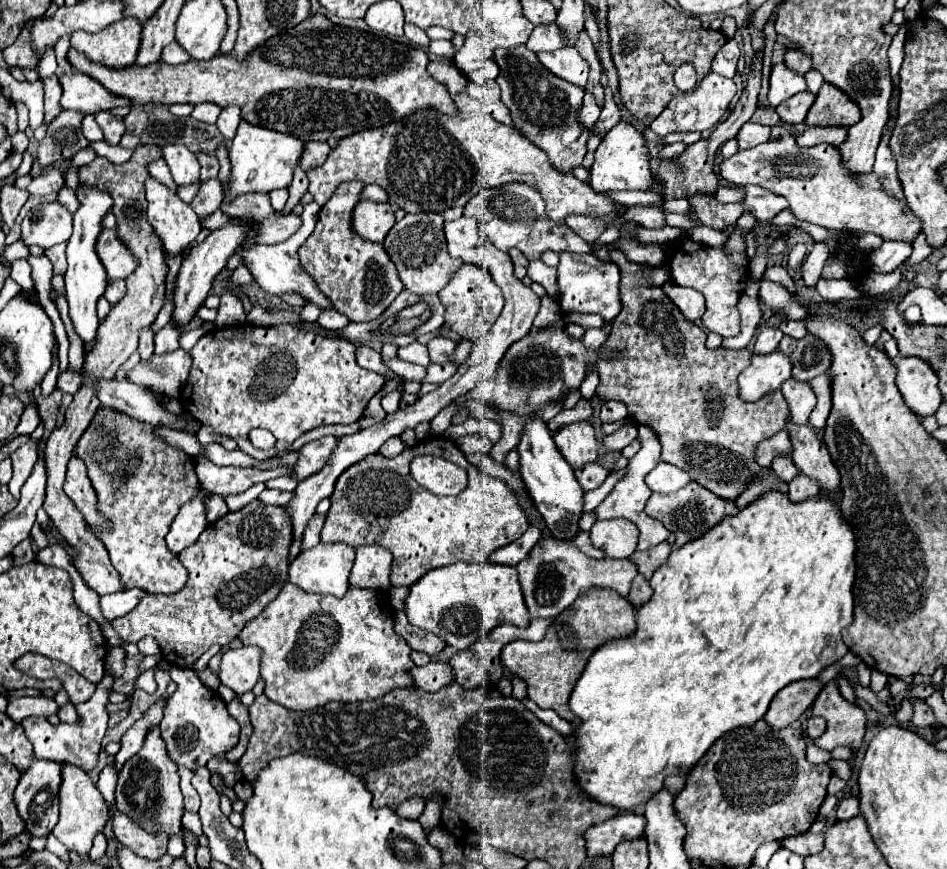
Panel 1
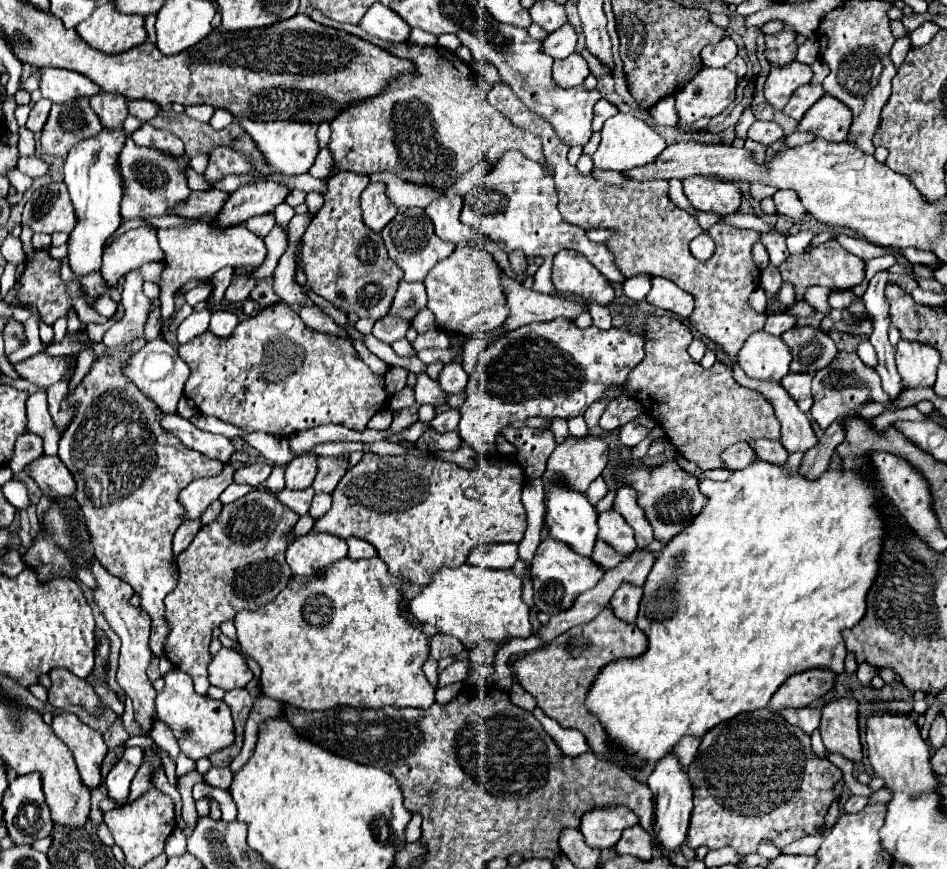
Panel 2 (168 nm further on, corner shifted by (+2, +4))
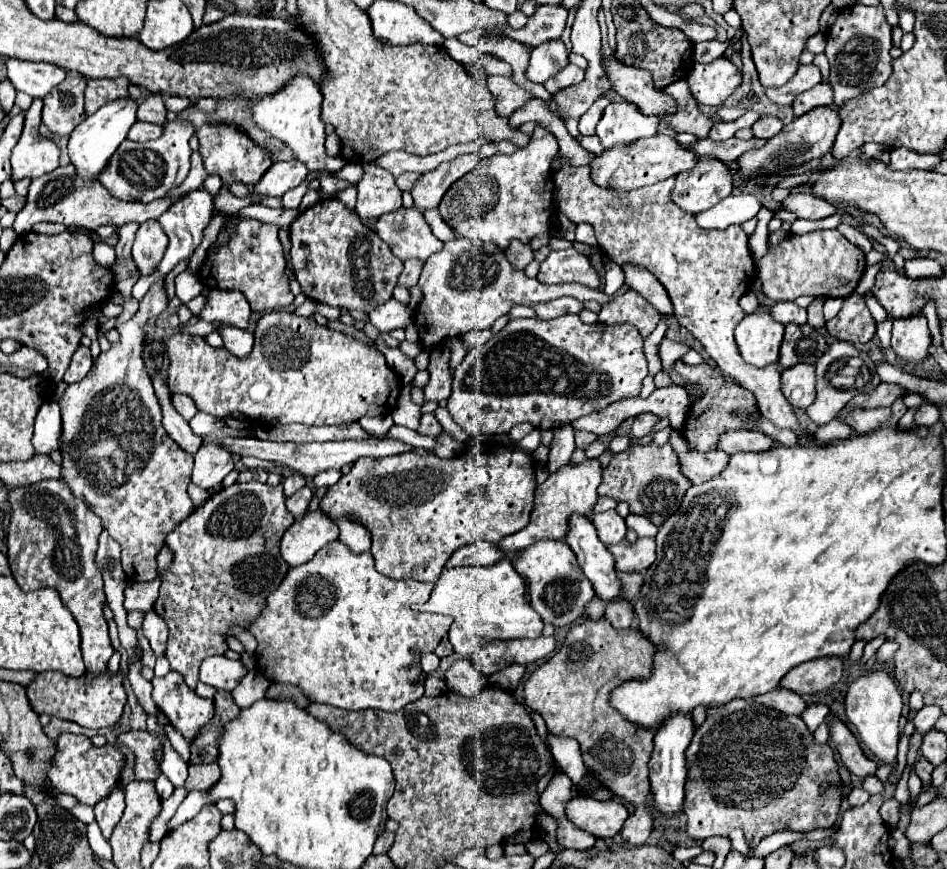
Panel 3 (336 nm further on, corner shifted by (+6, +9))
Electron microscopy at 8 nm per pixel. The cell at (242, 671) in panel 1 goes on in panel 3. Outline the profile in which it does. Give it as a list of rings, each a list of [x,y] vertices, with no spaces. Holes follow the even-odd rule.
[[[225,655],[207,657],[201,663],[201,681],[213,685],[215,689],[233,691],[245,675],[245,665],[239,659],[227,659]]]

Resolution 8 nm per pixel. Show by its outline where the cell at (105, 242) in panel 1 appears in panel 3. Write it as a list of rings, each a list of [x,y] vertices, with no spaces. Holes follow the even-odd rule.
[[[145,221],[139,225],[133,241],[133,259],[141,271],[141,275],[151,273],[151,267],[159,263],[167,249],[167,235],[157,221]]]

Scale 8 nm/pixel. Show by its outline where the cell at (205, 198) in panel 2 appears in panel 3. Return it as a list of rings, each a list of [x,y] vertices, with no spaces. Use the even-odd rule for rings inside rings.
[[[71,165],[57,167],[55,171],[33,179],[27,195],[25,207],[17,213],[15,219],[15,231],[17,235],[27,235],[35,223],[49,221],[49,223],[63,223],[65,227],[77,225],[85,229],[97,229],[101,225],[125,225],[129,221],[149,221],[157,219],[161,213],[165,213],[173,203],[177,203],[181,197],[163,197],[151,203],[141,203],[141,201],[121,201],[115,199],[101,183],[83,183]]]

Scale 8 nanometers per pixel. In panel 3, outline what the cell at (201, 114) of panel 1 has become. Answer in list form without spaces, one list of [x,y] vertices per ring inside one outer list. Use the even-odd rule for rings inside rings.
[[[165,95],[163,101],[165,101],[167,111],[173,111],[173,113],[179,113],[179,111],[183,111],[183,109],[193,105],[193,101],[187,99],[187,97],[169,97],[169,95]]]

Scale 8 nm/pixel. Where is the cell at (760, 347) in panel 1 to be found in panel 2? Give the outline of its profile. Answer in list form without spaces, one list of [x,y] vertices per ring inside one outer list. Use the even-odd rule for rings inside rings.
[[[767,310],[765,332],[779,336],[779,334],[783,334],[783,332],[795,328],[795,326],[797,326],[797,318],[795,318],[793,314],[789,314],[789,312],[785,312],[785,310],[775,310],[775,312],[769,312],[769,310]]]

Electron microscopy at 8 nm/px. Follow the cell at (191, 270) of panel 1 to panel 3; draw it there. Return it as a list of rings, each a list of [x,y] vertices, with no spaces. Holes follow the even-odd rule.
[[[299,161],[273,163],[265,175],[253,185],[253,191],[263,197],[283,197],[287,191],[295,189],[307,179],[309,171]]]

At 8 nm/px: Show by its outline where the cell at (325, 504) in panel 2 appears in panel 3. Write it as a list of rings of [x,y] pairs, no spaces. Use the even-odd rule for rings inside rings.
[[[323,471],[323,473],[315,475],[313,483],[315,483],[315,487],[317,487],[317,489],[319,489],[319,487],[329,487],[329,485],[333,485],[339,477],[341,477],[341,473],[339,473],[339,471]]]

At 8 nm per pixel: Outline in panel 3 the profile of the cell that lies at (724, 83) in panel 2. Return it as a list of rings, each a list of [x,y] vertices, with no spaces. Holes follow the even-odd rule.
[[[719,57],[709,65],[697,63],[687,81],[691,95],[699,105],[723,105],[741,85],[741,71],[729,59]]]

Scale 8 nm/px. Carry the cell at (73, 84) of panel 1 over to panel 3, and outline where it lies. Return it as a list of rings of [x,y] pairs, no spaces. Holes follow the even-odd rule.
[[[7,59],[9,79],[17,87],[17,91],[25,91],[31,97],[45,97],[51,89],[55,89],[67,75],[61,67],[51,63],[33,63],[21,59]]]

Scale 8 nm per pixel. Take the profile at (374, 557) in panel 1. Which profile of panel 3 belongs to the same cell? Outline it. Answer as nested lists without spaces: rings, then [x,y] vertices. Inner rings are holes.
[[[347,517],[339,519],[339,529],[341,529],[341,537],[339,541],[343,541],[343,545],[347,545],[353,553],[363,553],[363,551],[369,551],[371,547],[371,535],[369,531],[355,523],[355,521],[349,521]]]

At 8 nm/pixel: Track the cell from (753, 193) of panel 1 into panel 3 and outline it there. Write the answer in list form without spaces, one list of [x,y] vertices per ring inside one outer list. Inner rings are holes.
[[[791,191],[783,201],[783,209],[795,213],[797,217],[803,219],[823,219],[835,213],[835,207],[827,203],[825,199],[819,199],[811,193],[801,193],[801,191]]]

